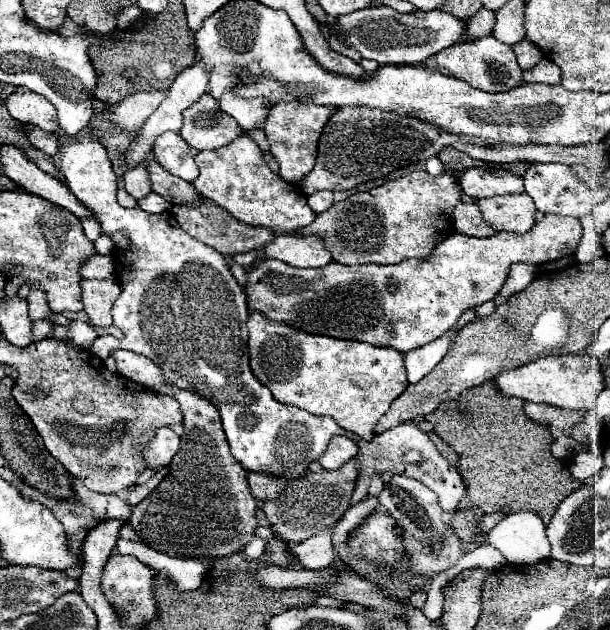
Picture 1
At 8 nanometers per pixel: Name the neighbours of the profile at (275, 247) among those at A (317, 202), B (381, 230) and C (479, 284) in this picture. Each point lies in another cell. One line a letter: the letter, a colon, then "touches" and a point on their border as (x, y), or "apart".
A: apart
B: touches (320, 238)
C: touches (294, 265)

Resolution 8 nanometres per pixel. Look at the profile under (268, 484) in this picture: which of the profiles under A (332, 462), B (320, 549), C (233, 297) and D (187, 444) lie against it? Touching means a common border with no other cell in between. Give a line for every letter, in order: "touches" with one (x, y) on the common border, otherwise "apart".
A: apart
B: apart
C: touches (269, 474)
D: touches (250, 489)

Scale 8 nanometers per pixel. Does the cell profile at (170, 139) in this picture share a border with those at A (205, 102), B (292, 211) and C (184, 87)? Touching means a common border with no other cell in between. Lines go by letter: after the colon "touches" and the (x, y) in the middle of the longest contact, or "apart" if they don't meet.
A: touches (187, 143)
B: touches (197, 167)
C: touches (160, 135)

